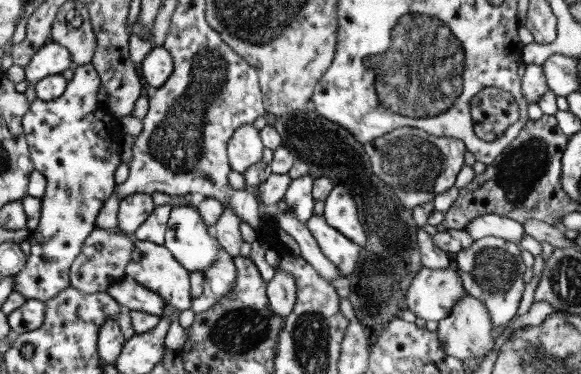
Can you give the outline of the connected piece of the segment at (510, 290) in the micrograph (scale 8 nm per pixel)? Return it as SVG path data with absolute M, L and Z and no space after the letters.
M524 233L520 245L509 243L499 237L487 236L475 240L467 249L453 255L455 270L460 277L464 293L478 299L485 306L493 328L509 323L509 320L515 316L523 293L524 283L521 277L525 267L519 257L519 246L533 256L541 253L539 242Z

